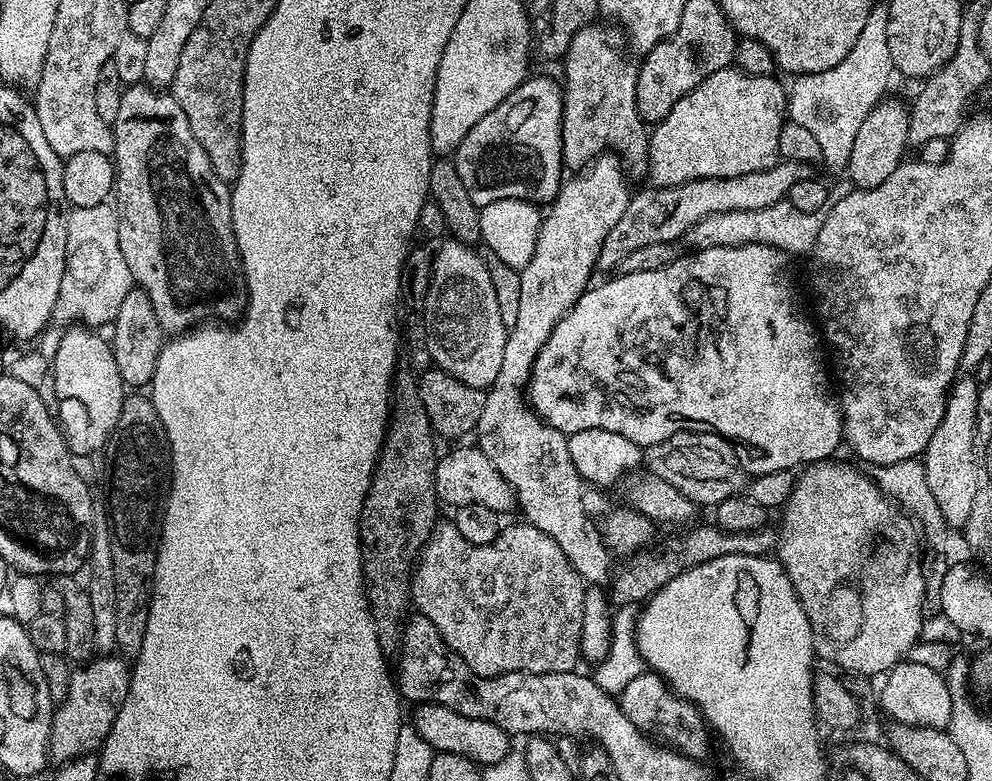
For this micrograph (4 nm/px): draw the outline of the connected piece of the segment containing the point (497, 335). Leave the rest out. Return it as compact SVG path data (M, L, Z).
M451 238L445 239L440 246L440 249L435 249L432 257L432 279L422 301L422 315L428 327L428 349L432 362L443 372L449 372L454 378L466 382L466 386L487 390L498 378L498 370L502 370L502 353L506 351L509 329L502 322L502 314L498 311L494 282L490 282L490 270L486 270L475 247Z

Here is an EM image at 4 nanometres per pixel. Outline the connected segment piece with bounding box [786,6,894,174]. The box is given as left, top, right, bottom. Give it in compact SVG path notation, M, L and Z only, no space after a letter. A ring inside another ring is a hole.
M881 6L874 9L870 18L866 18L866 26L862 26L862 34L858 34L854 50L850 50L838 66L805 76L797 75L793 79L796 81L792 88L790 84L787 119L810 130L821 150L820 160L828 163L836 174L843 173L850 162L850 150L854 147L858 126L862 126L872 107L885 99L887 92L884 91L892 76L894 69L888 41L888 10Z

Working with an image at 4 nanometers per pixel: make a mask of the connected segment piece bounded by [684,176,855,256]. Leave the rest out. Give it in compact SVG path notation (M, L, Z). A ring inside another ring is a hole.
M847 176L839 177L837 180L839 181L836 184L833 183L829 187L825 205L819 210L812 212L798 210L796 206L785 198L772 204L772 206L758 210L736 210L714 213L708 215L708 217L699 221L689 229L684 237L685 243L688 242L691 245L690 248L694 250L706 248L736 248L739 245L764 244L770 245L772 248L776 248L788 256L794 256L794 254L807 255L811 253L813 246L816 244L818 234L821 232L822 226L825 225L826 218L829 216L830 211L833 210L834 206L836 206L842 198L855 192L853 182Z

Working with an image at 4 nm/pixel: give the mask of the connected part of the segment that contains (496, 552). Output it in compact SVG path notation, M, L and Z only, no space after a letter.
M527 522L519 523L512 524L509 528L508 525L501 527L498 538L489 544L466 542L466 538L462 538L462 534L456 529L455 523L437 523L436 527L432 529L432 536L425 544L414 568L411 603L419 615L430 618L430 622L434 622L434 626L438 630L438 634L442 634L446 646L450 646L450 650L457 652L466 662L468 669L476 676L502 676L505 672L529 672L530 674L575 672L579 665L576 663L582 660L580 643L582 642L586 581L580 577L578 570L574 570L574 566L570 566L566 554L562 552L562 546L558 546L558 542L554 542L554 538L550 538L550 534L538 530L534 525Z

